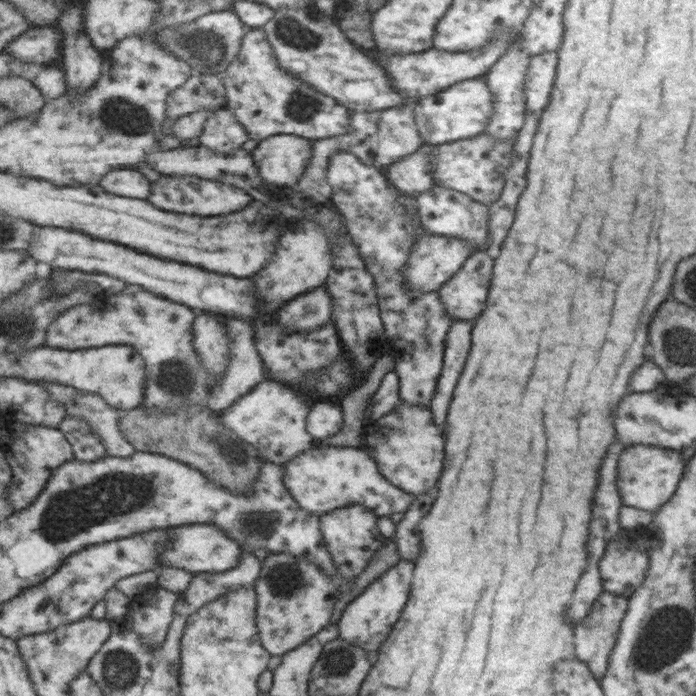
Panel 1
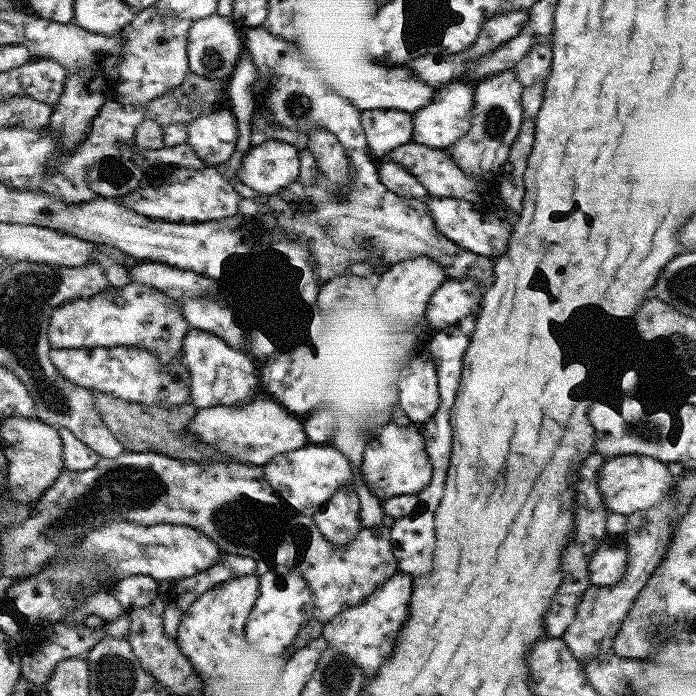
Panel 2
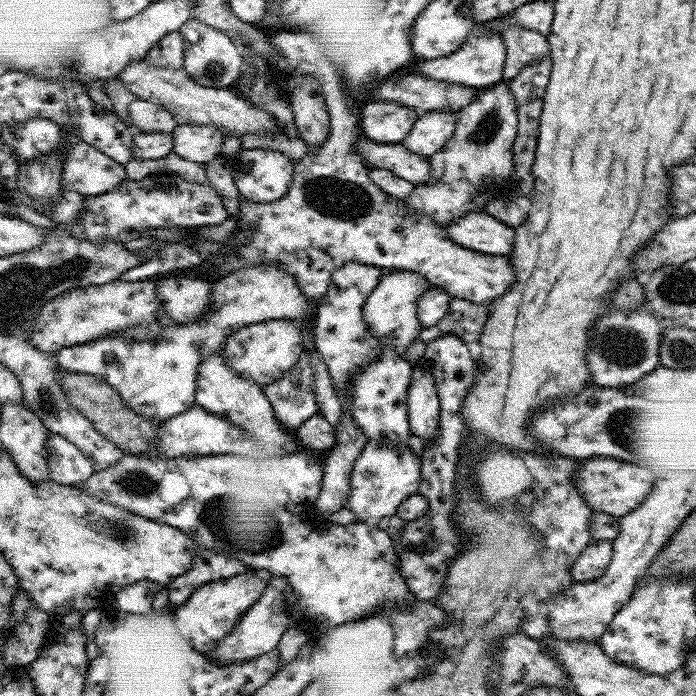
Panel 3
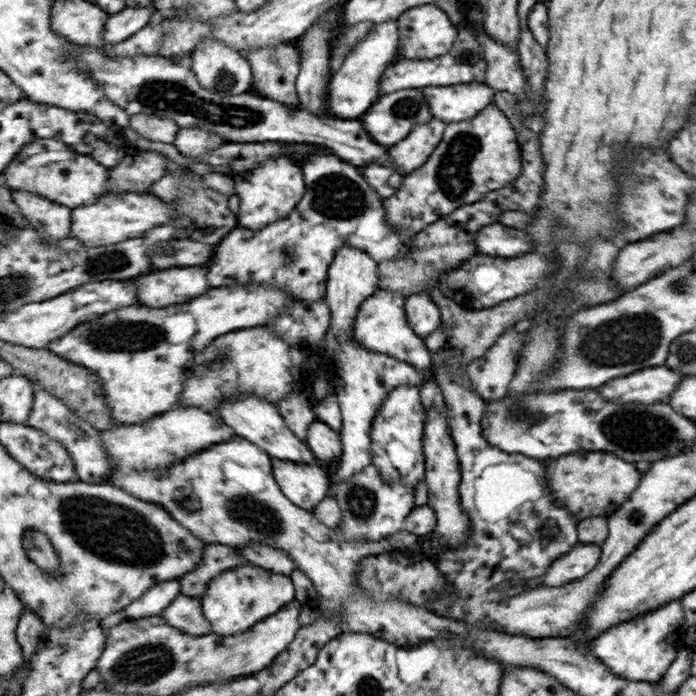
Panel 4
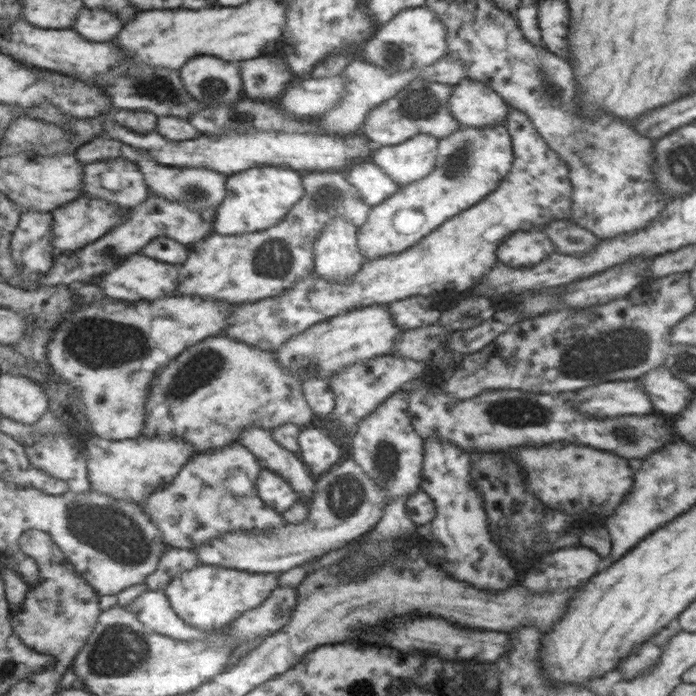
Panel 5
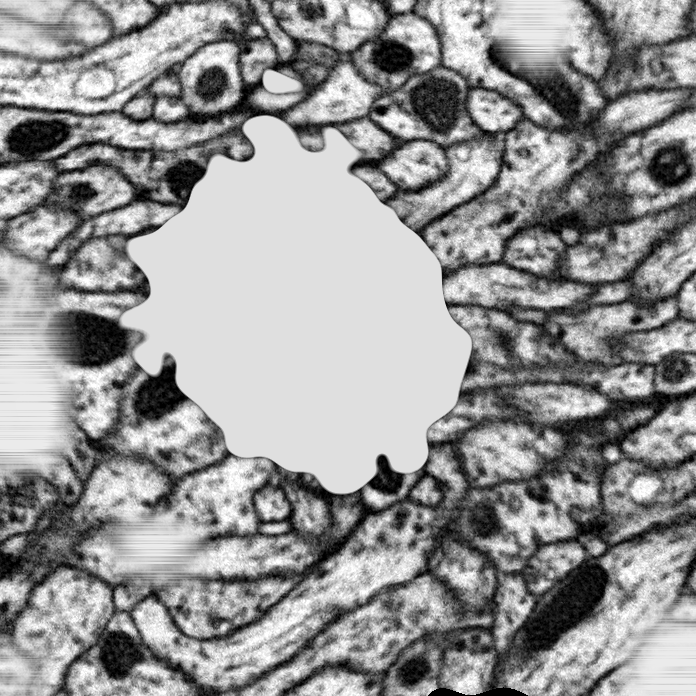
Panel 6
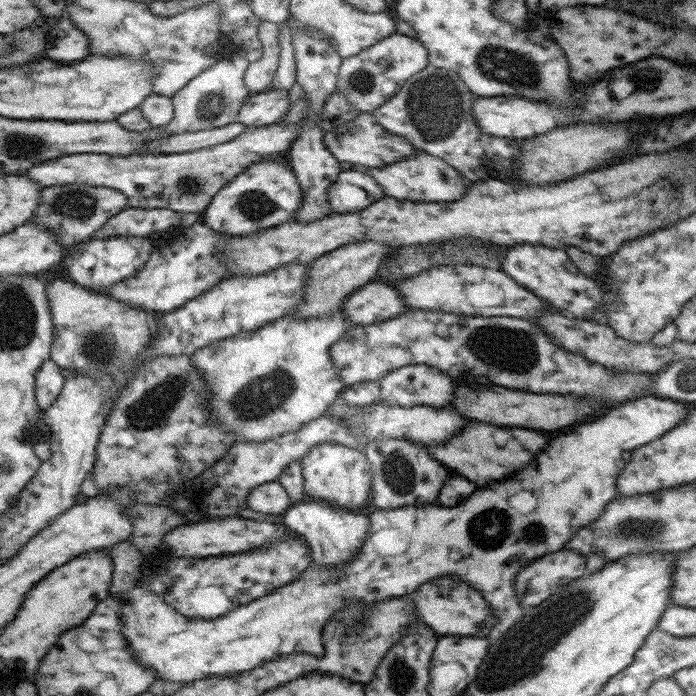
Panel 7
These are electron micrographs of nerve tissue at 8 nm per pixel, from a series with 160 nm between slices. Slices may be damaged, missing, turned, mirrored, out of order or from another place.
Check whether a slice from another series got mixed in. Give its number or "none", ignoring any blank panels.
none

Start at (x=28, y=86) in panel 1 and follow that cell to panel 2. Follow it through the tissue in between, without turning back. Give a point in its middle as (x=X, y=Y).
(x=18, y=111)

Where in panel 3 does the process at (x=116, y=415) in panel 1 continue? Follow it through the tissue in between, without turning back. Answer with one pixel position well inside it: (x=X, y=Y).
(x=2, y=320)

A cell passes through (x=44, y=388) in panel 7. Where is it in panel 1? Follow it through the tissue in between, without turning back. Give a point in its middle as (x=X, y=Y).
(x=35, y=453)

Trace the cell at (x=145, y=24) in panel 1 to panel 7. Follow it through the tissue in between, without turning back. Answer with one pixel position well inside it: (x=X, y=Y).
(x=3, y=9)

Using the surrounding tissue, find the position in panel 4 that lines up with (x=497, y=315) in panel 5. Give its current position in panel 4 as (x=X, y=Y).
(x=496, y=319)

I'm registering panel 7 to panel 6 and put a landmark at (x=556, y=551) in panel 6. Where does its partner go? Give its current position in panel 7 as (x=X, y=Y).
(x=561, y=557)

